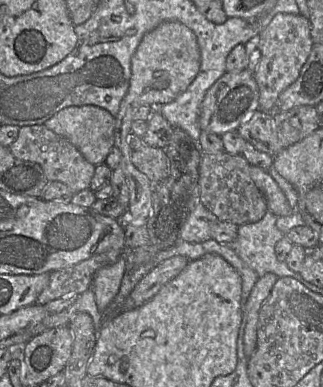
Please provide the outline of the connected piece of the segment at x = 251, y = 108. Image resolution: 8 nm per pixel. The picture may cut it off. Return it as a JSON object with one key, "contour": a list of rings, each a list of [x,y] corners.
{"contour":[[[248,69],[226,72],[206,92],[200,107],[199,126],[202,131],[219,136],[236,131],[239,126],[259,109],[259,89]]]}

